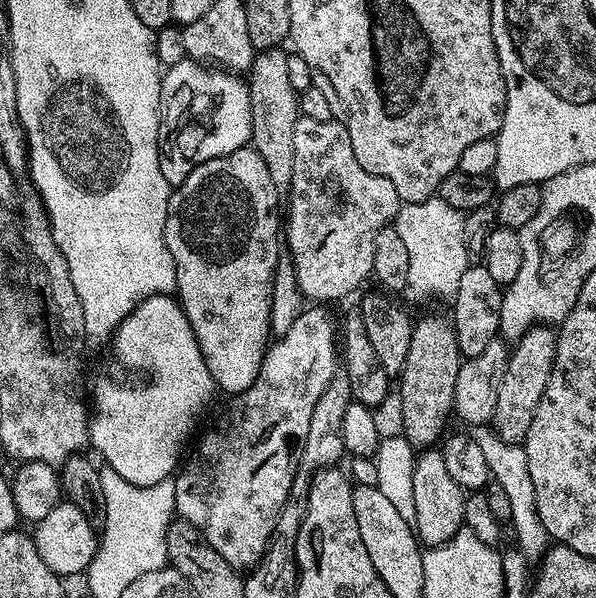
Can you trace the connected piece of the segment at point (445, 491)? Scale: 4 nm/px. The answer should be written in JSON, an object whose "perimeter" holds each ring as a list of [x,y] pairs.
{"perimeter":[[[423,449],[416,454],[413,469],[413,530],[424,548],[448,543],[464,526],[465,492],[453,481],[445,465],[442,450]]]}

